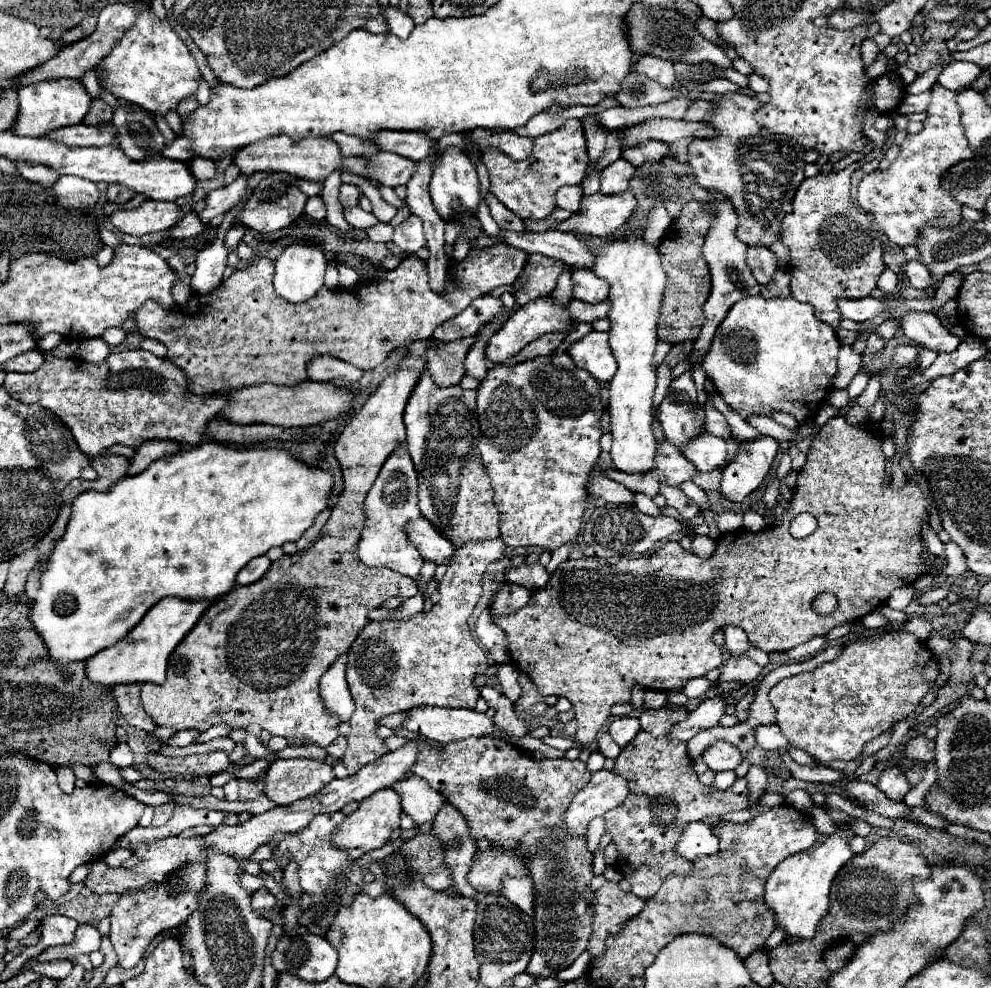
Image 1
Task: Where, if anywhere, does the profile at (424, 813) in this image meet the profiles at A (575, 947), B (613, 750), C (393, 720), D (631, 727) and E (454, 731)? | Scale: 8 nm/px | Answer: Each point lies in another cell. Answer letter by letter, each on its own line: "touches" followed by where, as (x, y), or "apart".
A: touches (429, 784)
B: apart
C: apart
D: apart
E: apart

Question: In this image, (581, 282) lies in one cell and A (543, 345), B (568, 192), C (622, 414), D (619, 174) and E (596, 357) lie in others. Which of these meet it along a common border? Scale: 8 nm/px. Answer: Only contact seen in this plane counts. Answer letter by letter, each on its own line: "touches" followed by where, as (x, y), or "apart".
A: apart
B: apart
C: touches (602, 279)
D: apart
E: apart

